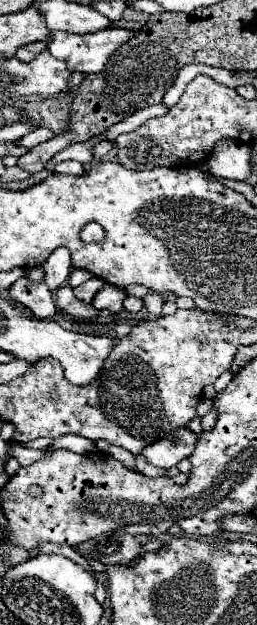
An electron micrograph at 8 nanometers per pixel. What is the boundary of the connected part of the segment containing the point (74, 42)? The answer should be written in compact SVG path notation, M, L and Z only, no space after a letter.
M109 29L97 31L93 35L69 35L65 31L55 31L49 37L47 49L53 57L65 59L71 73L99 73L113 51L129 41L133 31Z

